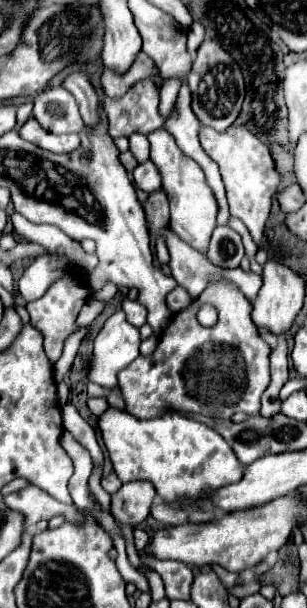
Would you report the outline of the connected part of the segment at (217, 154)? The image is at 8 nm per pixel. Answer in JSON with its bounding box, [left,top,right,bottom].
[199,126,279,245]

